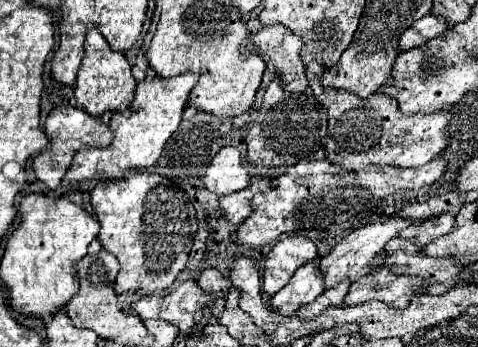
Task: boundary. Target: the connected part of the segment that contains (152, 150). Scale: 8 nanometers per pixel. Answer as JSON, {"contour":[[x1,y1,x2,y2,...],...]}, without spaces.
{"contour":[[184,72,176,78,154,76,152,80,138,82,132,114,128,118,124,118,124,112,112,114,110,130,114,134,114,142,110,146,80,148,80,152,72,160,70,170,64,176,64,182,70,182,68,188,78,188,86,180,116,180,124,176,128,168,152,166,160,158,166,140,180,126,182,112,188,104,188,96,192,88,196,86,196,82,198,82,198,76,194,72]]}

